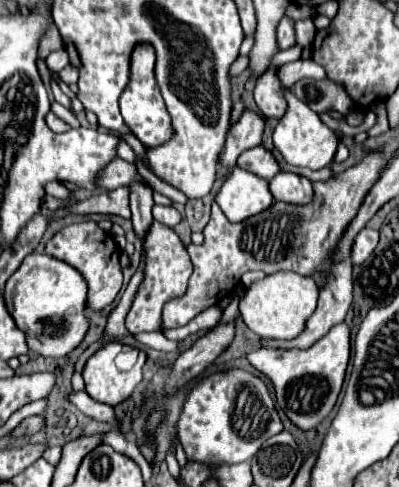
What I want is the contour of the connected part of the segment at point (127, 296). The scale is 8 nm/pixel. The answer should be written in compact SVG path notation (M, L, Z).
M140 265L140 269L134 273L134 277L130 279L126 291L122 293L122 299L120 299L118 307L116 307L116 309L110 313L110 317L108 317L108 327L106 327L106 333L108 333L108 335L112 335L112 337L124 337L124 335L128 335L128 331L126 331L126 327L124 327L124 317L126 317L126 313L128 313L128 309L130 309L130 303L132 303L132 299L134 299L134 291L138 289L138 283L140 283L140 281L142 281L142 265Z

